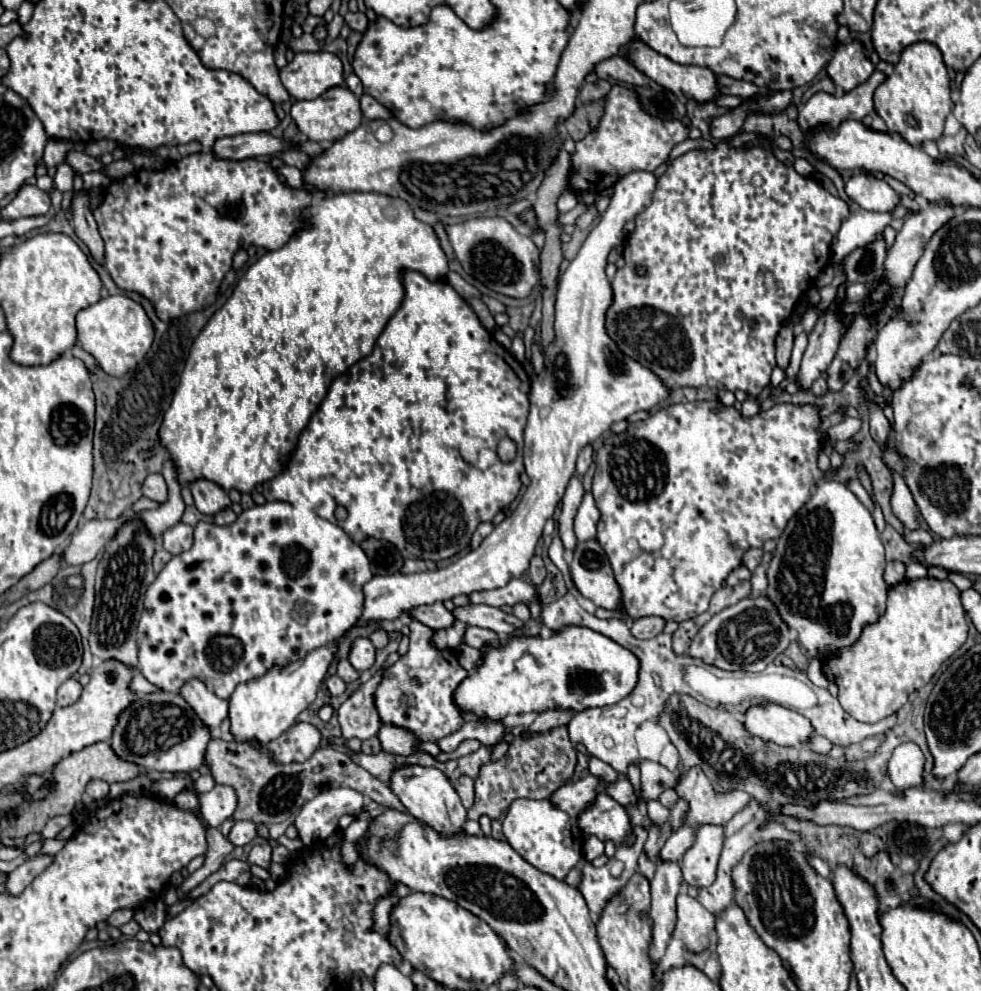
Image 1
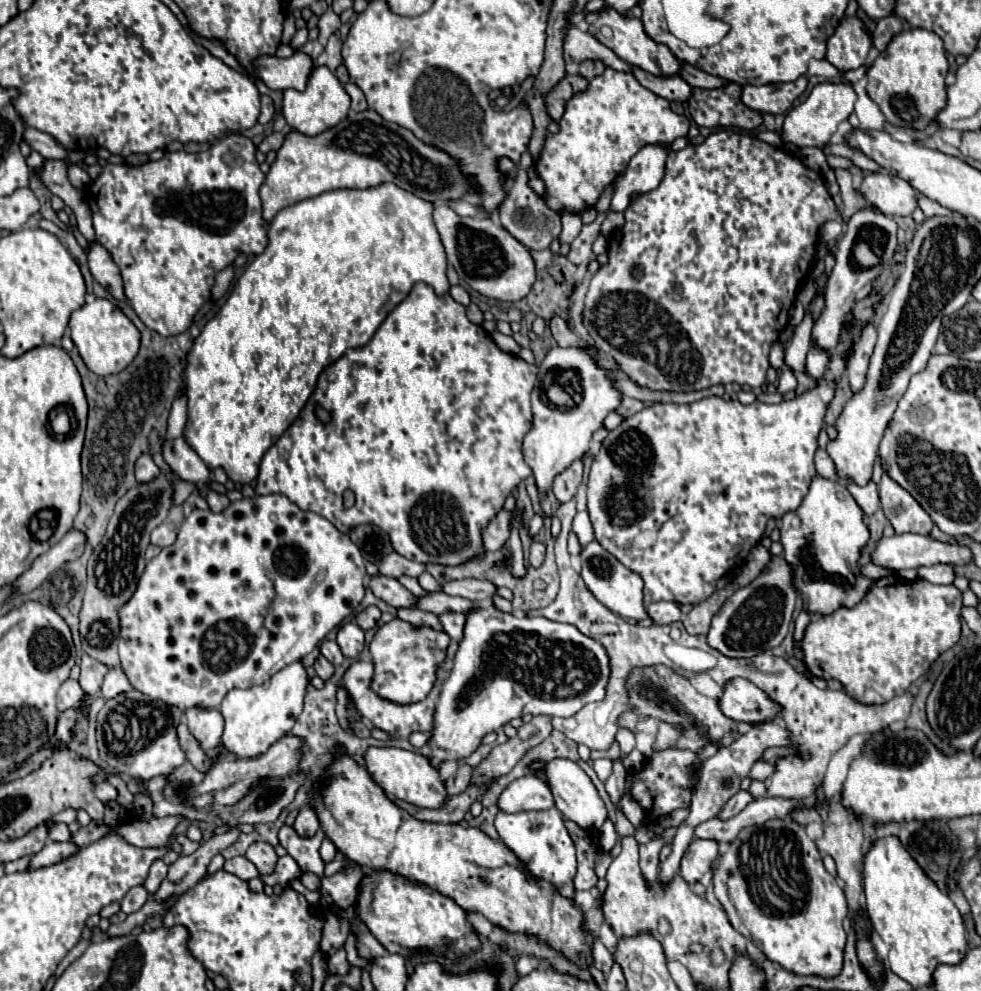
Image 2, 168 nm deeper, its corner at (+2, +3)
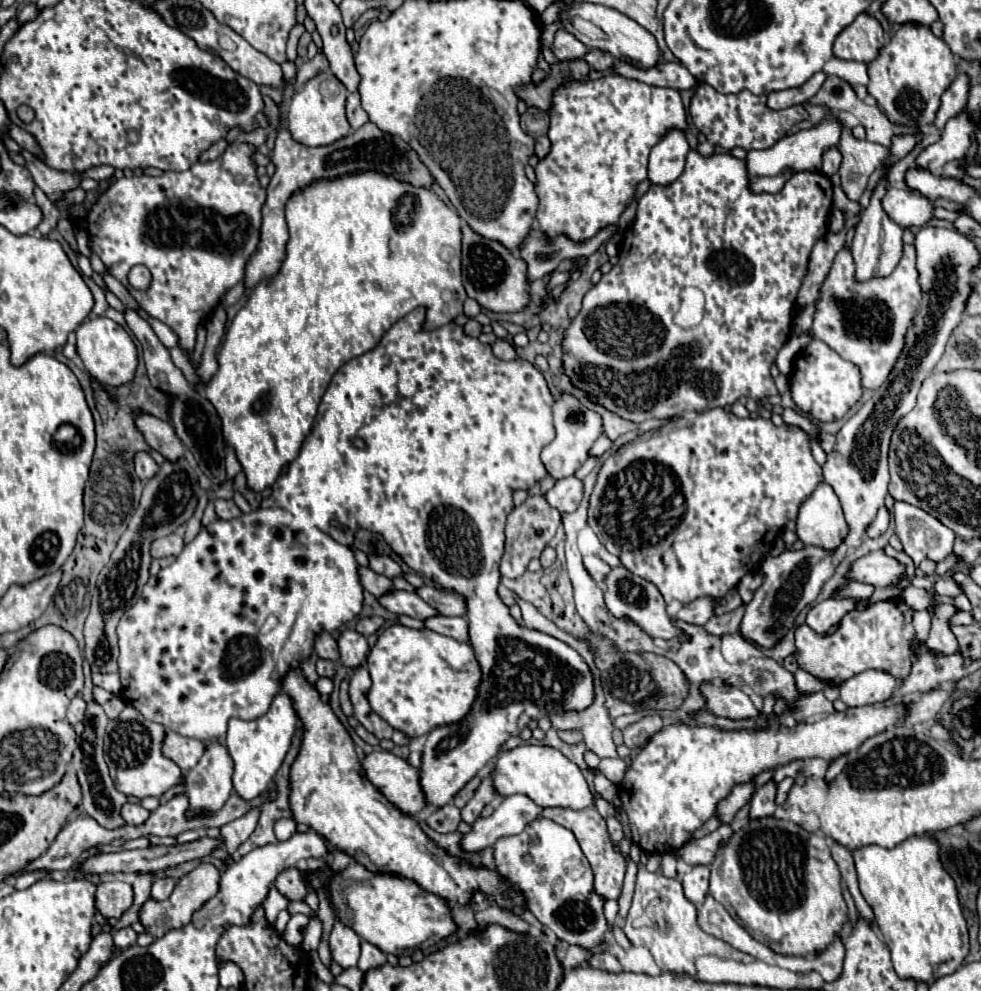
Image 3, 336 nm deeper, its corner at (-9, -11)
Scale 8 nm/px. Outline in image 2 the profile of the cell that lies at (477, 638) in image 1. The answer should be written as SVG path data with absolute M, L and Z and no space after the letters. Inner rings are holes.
M449 612L449 614L441 614L439 616L445 632L453 638L453 640L461 640L463 638L463 624L465 624L465 614L455 614L455 612Z

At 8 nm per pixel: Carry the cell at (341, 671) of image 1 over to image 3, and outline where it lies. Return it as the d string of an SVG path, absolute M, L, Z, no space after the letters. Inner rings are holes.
M318 634L316 642L314 642L314 650L320 658L332 660L332 662L338 660L338 646L336 646L336 640L330 634Z

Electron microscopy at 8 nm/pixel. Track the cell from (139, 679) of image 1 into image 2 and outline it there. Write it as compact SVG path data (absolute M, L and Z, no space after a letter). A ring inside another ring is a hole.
M111 668L103 680L101 694L103 698L115 698L121 692L131 692L131 682L127 680L127 674L121 668Z

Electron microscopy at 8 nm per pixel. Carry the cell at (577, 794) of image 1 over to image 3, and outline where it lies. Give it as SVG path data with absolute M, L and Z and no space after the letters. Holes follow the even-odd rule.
M514 794L500 802L488 818L478 818L472 824L472 830L466 832L460 840L462 852L480 852L488 846L494 846L496 840L512 834L520 834L524 826L536 818L540 818L542 808L536 806L528 796Z

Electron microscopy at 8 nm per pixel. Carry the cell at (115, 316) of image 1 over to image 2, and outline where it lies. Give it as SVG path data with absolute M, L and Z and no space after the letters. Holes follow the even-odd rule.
M97 298L75 310L69 320L71 340L75 342L87 368L99 376L121 372L131 364L139 352L139 330L137 326L107 298Z

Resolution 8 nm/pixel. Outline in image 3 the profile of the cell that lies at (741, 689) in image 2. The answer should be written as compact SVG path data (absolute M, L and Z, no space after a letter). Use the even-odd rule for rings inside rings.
M702 682L700 692L706 698L708 712L712 712L714 716L722 716L730 720L758 716L758 710L754 708L752 700L734 686L728 686L728 684L716 686L714 682Z

